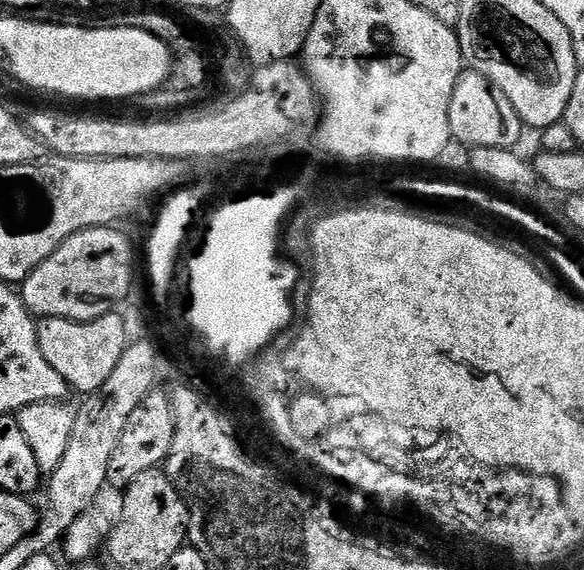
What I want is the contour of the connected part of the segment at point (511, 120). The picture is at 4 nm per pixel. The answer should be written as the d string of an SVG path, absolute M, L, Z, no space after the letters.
M465 69L454 85L454 97L450 97L450 133L455 142L465 143L465 148L507 147L515 148L520 134L525 134L524 122L518 117L514 105L482 73Z

